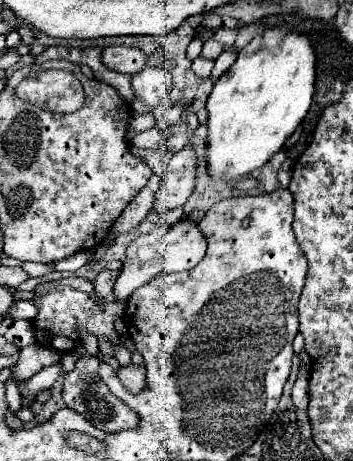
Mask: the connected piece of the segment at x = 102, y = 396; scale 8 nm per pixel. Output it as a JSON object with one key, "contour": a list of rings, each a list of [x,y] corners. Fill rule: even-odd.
{"contour":[[[96,355],[82,357],[76,361],[76,367],[66,373],[64,391],[62,391],[66,405],[70,409],[78,411],[80,415],[84,415],[94,427],[98,427],[102,431],[118,433],[124,429],[136,429],[136,425],[140,423],[140,417],[132,409],[128,409],[128,405],[124,405],[116,395],[112,395],[110,389],[104,385],[104,381],[100,381],[100,377],[96,377],[98,365],[100,365],[100,359]]]}

